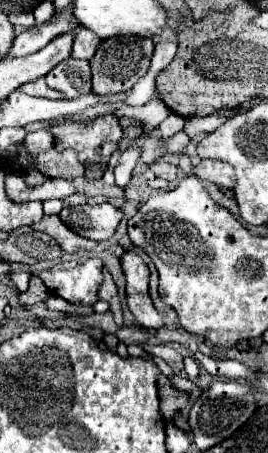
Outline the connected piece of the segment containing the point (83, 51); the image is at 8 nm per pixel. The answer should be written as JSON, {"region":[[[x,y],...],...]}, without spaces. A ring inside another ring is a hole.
{"region":[[[78,26],[74,30],[74,44],[72,44],[72,58],[84,58],[90,60],[100,44],[100,38],[92,34],[92,30]]]}

